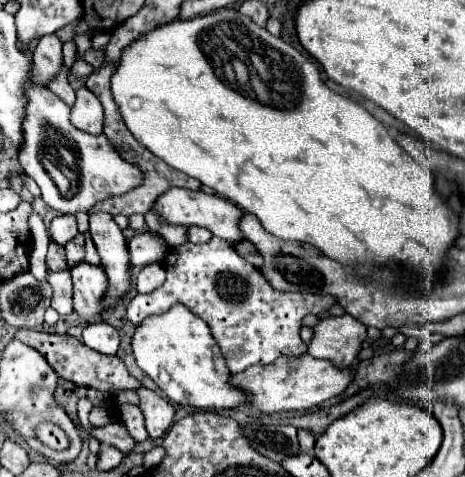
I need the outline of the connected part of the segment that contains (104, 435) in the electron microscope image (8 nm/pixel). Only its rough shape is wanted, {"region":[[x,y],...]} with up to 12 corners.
{"region":[[121,424],[91,428],[101,444],[111,444],[121,452],[133,450],[135,442]]}

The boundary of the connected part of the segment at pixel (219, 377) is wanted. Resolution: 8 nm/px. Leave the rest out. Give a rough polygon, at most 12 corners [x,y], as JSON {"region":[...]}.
{"region":[[183,304],[141,322],[137,366],[169,400],[239,408],[209,326]]}

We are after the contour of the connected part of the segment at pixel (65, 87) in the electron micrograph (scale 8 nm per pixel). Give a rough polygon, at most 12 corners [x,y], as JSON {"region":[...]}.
{"region":[[63,64],[57,76],[49,80],[53,90],[65,104],[75,102],[75,90],[67,82],[69,66]]}

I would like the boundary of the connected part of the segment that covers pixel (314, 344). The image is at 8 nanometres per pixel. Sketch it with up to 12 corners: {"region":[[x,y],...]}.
{"region":[[349,314],[323,318],[309,344],[313,358],[351,368],[365,324]]}

